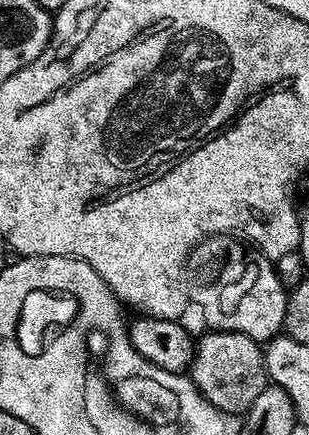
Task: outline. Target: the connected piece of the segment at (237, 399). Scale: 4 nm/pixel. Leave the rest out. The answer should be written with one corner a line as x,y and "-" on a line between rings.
211,330
206,334
210,335
197,340
194,361
188,368
189,378
198,392
212,405
216,405
218,411
245,416
252,401
256,401
256,397
260,397
260,393
264,393
268,386
263,344
235,331

